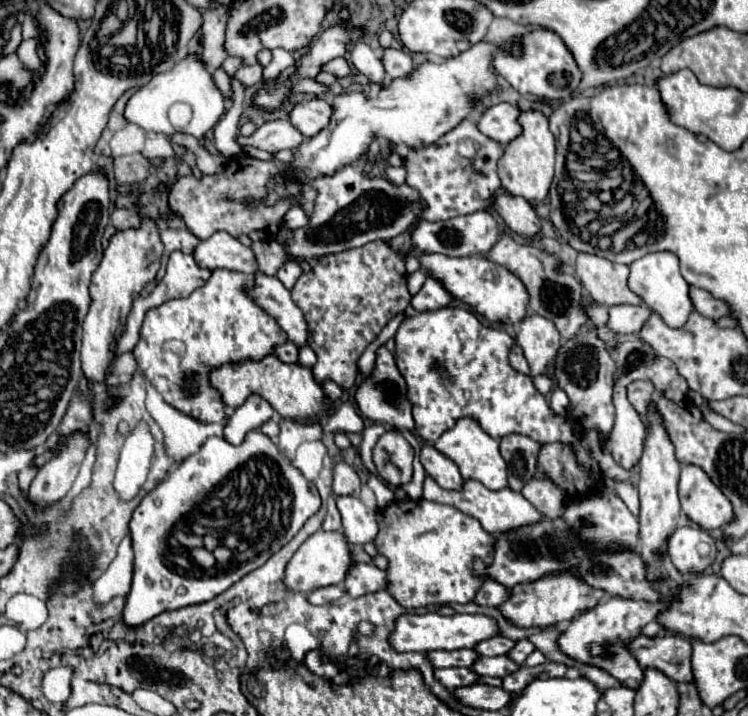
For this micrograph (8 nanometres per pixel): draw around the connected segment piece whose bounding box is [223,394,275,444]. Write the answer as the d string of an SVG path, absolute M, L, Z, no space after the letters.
M253 394L247 398L247 402L243 406L239 406L227 418L223 438L231 444L241 444L245 440L247 432L261 428L273 414L275 414L275 410L271 408L271 404L265 398Z

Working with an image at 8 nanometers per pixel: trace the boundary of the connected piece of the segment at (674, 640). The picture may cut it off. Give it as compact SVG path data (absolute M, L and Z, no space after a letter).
M639 634L637 638L633 638L627 644L627 650L635 656L635 660L639 662L639 666L643 670L647 668L657 668L663 674L667 674L669 678L673 678L675 682L695 682L693 672L691 672L691 642L683 636L655 636L655 638L647 638L645 634Z

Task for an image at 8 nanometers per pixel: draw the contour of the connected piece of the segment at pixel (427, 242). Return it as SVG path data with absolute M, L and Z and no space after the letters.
M479 210L467 216L457 216L445 222L417 222L411 228L413 244L425 254L445 254L445 256L483 256L489 254L495 242L501 238L501 230L497 218L487 212Z

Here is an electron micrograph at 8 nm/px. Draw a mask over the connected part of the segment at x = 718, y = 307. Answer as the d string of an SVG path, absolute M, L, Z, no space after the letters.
M693 286L693 288L691 288L691 300L693 300L693 308L695 308L699 314L711 318L711 320L719 320L719 318L731 314L731 306L727 306L727 302L711 296L711 294L709 294L707 290L703 290L703 288L695 288L695 286Z

